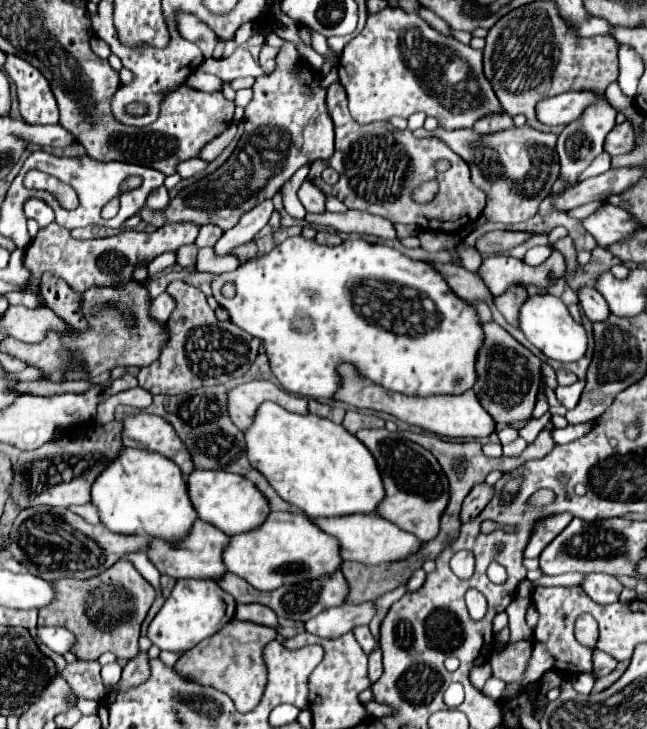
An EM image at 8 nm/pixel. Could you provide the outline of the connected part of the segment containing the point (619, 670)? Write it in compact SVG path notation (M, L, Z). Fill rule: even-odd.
M629 661L619 662L617 668L613 672L595 681L592 692L599 693L607 689L622 676L628 665Z

